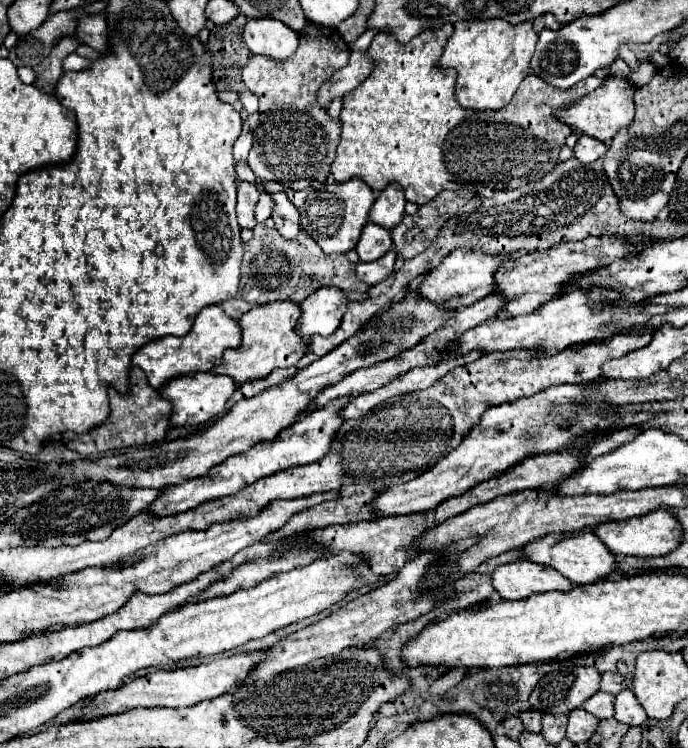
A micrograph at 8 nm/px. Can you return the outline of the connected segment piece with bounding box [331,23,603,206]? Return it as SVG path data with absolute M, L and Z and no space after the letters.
M445 23L437 30L421 32L407 44L401 44L393 40L393 36L383 34L377 34L373 38L367 50L367 56L373 62L371 74L361 82L361 86L343 96L343 110L339 116L341 140L337 146L335 162L331 166L331 174L337 182L361 178L373 190L383 190L389 182L397 182L403 186L405 198L421 206L437 196L437 192L443 188L465 188L469 192L477 192L477 188L511 190L527 182L537 182L541 180L541 176L555 168L565 138L573 134L573 128L557 118L557 112L599 88L603 84L603 78L589 76L585 84L577 84L577 88L561 92L551 84L545 84L545 80L541 80L539 76L529 74L521 82L513 100L503 110L467 110L459 106L453 96L455 70L439 66L439 56L443 54L443 48L453 31L453 24Z

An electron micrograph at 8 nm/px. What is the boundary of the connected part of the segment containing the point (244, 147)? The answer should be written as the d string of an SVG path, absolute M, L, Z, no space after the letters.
M249 114L249 118L243 122L243 130L241 130L241 136L235 140L235 146L233 146L233 158L235 162L247 162L247 156L249 156L249 150L251 150L251 144L253 144L253 130L257 126L257 120L259 120L259 114Z

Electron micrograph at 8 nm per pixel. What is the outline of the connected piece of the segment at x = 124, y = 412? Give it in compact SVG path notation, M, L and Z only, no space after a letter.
M139 368L131 370L131 386L127 392L117 392L113 386L107 390L109 402L111 402L111 414L105 422L105 432L87 432L83 436L65 434L65 446L81 452L85 456L97 456L107 450L119 450L127 446L143 446L153 444L165 438L165 432L169 430L169 402L163 400L157 390L153 390L145 378L145 374Z

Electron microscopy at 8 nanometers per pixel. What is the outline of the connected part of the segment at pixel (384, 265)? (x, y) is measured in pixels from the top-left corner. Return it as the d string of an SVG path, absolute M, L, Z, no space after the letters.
M389 250L381 260L375 262L359 262L357 264L357 278L369 286L375 286L383 280L387 280L395 272L395 258L397 254Z

